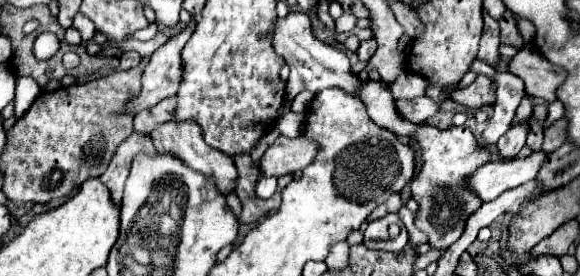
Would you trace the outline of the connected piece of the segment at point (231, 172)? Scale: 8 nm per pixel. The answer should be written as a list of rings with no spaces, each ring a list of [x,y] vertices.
[[[187,120],[185,124],[173,124],[173,122],[161,124],[161,128],[157,128],[157,132],[153,134],[153,146],[155,146],[157,154],[173,154],[175,158],[179,158],[189,168],[201,172],[211,184],[217,186],[217,190],[221,194],[227,196],[229,192],[235,190],[235,186],[237,186],[237,168],[235,168],[233,160],[229,156],[225,156],[223,152],[217,152],[217,150],[209,148],[205,144],[203,136],[201,136],[201,130],[191,120]]]

